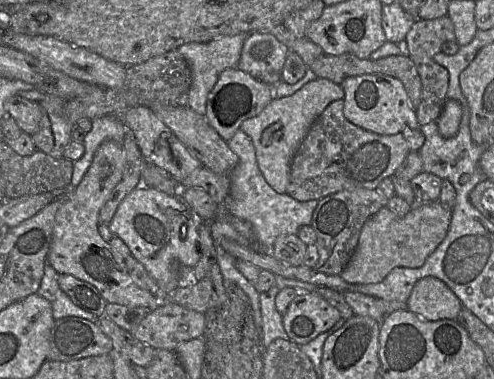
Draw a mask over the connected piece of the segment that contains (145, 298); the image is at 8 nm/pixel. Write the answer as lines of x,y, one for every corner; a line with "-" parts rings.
112,140
103,142
79,185
70,189
67,196
59,197
65,201
56,214
48,263
59,274
73,275
92,284
108,303
155,309
163,296
154,295
134,283
126,270
125,259
112,249
98,230
100,211
121,181
124,164
123,144

